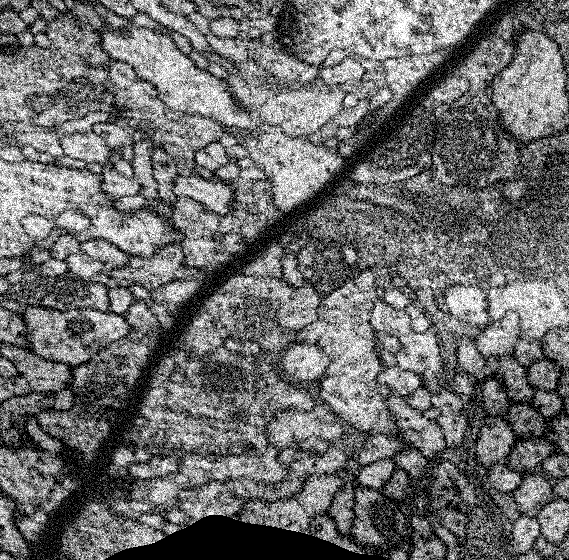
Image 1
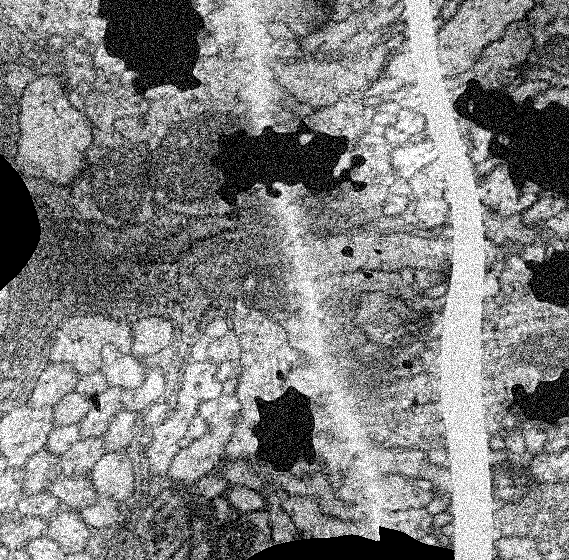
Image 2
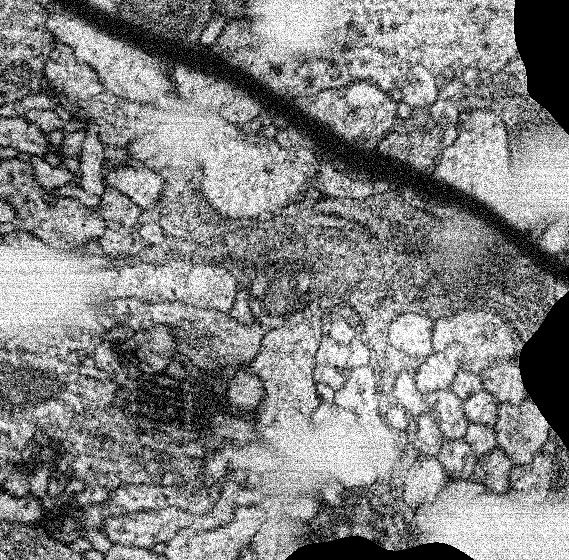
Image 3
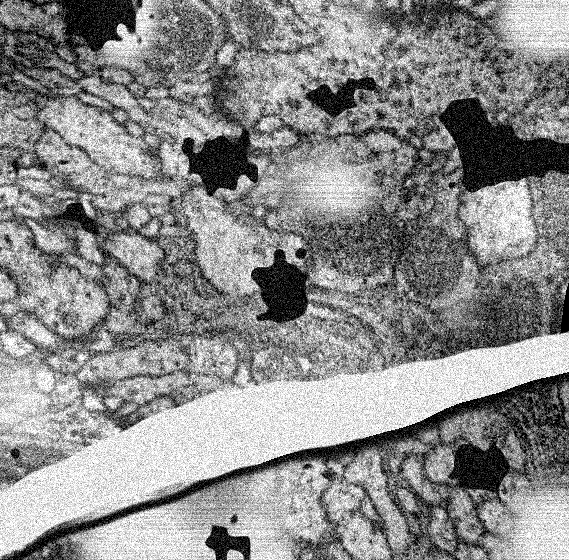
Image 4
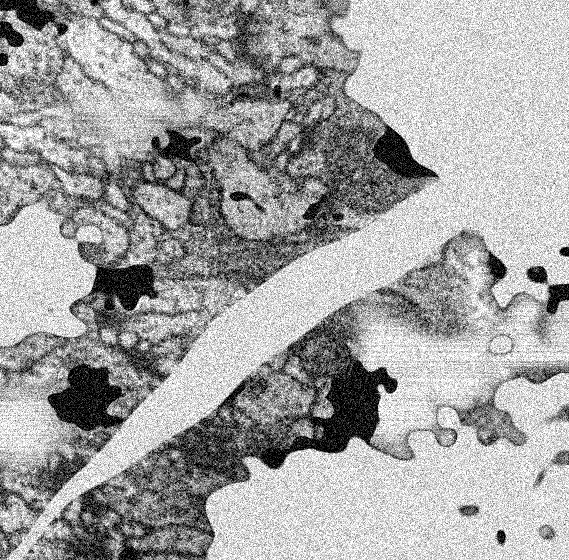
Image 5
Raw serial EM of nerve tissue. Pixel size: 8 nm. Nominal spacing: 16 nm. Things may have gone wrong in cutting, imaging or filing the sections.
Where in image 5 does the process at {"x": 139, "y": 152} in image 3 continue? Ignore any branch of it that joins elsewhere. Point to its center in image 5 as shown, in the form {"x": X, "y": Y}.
{"x": 163, "y": 169}

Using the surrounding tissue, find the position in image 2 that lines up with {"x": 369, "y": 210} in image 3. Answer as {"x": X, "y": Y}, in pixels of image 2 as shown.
{"x": 185, "y": 228}

